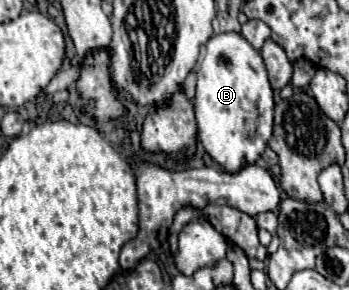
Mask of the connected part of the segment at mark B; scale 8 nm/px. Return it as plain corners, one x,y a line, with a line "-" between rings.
236,32
216,34
206,44
206,54
196,66
196,124
204,150
226,172
256,164
268,148
274,126
274,96
260,52

